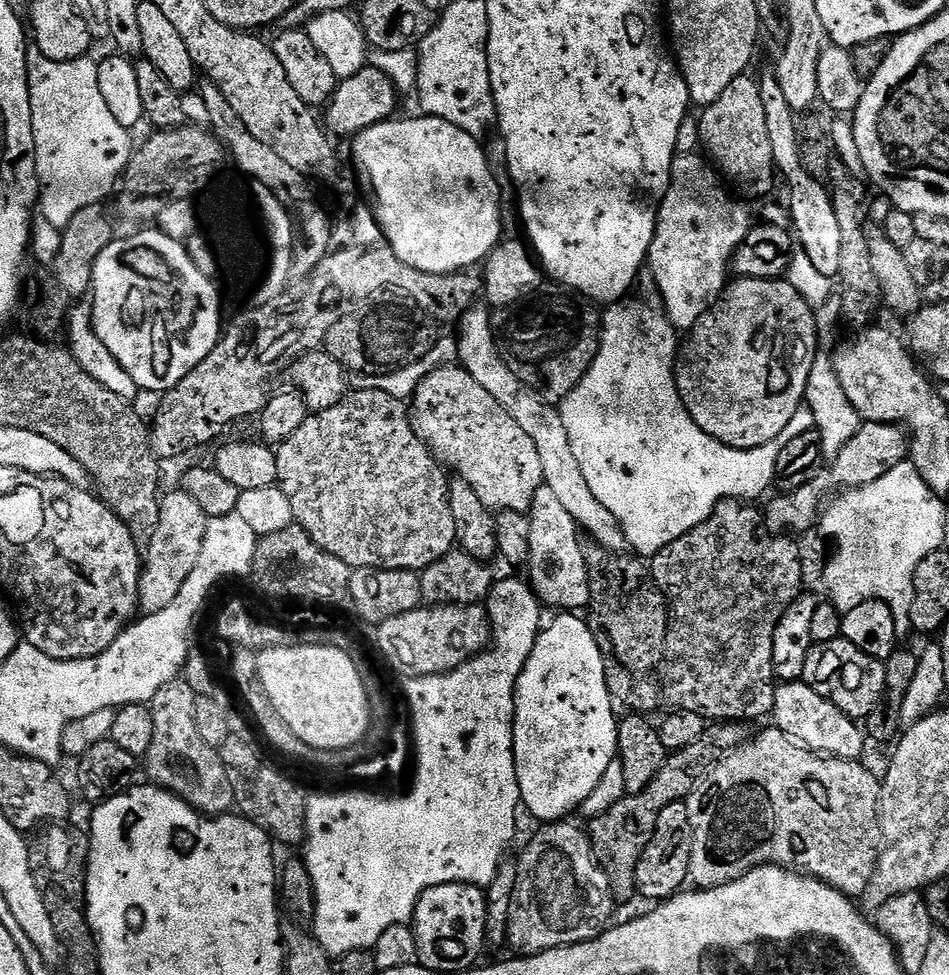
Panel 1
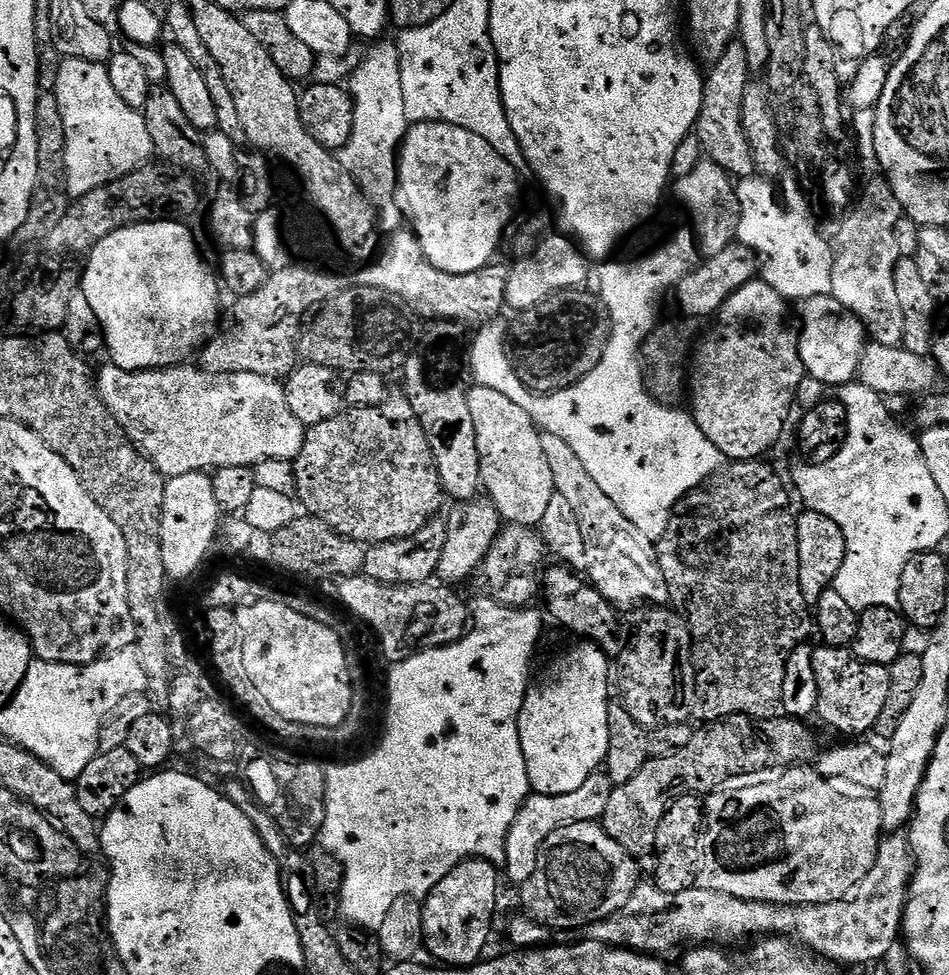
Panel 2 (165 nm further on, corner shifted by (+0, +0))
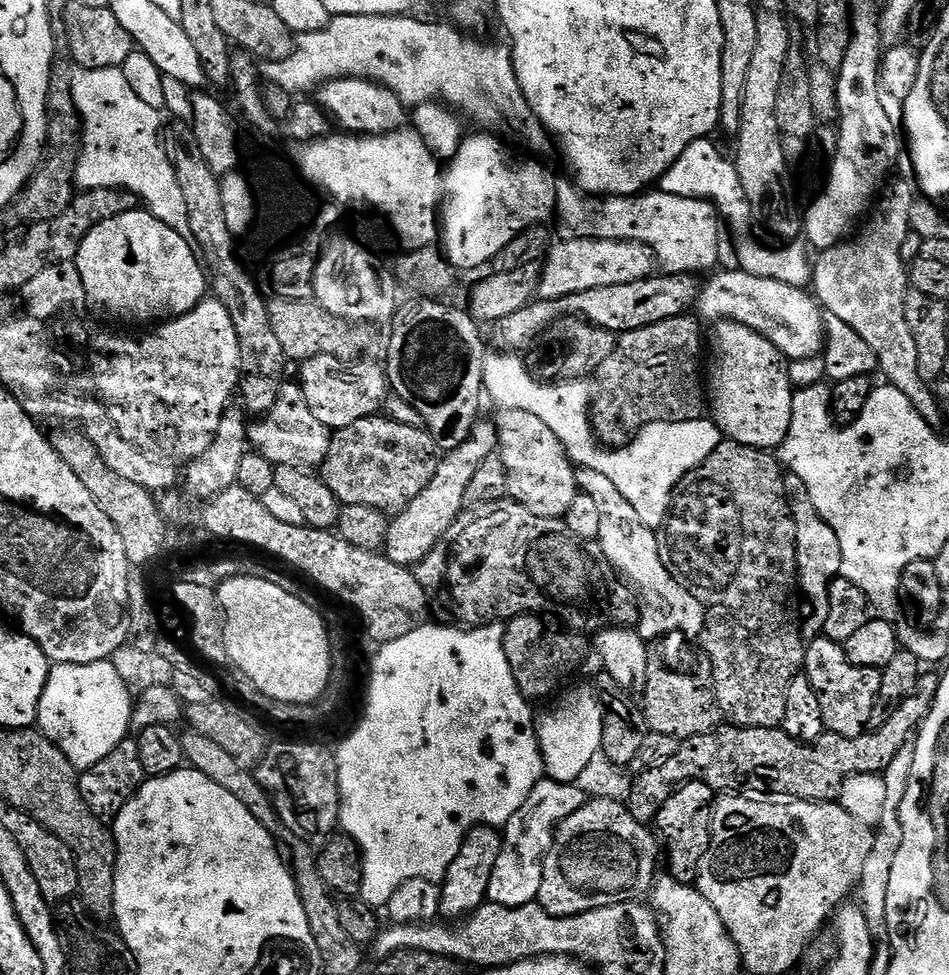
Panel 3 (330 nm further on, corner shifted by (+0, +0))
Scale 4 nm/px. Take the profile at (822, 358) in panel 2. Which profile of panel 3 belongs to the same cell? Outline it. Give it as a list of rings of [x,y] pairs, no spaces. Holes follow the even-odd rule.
[[[739,268],[719,272],[720,274],[703,283],[697,296],[696,310],[705,321],[734,320],[750,326],[756,332],[761,332],[767,340],[774,342],[774,346],[778,346],[778,350],[789,361],[819,357],[823,353],[826,343],[826,316],[820,301],[811,291],[752,276]]]

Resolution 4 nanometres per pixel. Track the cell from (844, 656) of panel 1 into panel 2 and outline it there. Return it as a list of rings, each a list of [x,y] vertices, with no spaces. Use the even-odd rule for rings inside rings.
[[[817,647],[814,651],[814,678],[818,678],[818,706],[816,716],[824,724],[829,724],[844,738],[860,738],[863,732],[871,733],[875,729],[878,718],[886,707],[886,698],[890,695],[890,674],[882,664],[871,664],[856,657],[848,648]]]

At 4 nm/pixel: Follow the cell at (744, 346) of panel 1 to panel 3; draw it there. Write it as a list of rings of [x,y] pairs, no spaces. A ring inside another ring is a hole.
[[[722,320],[711,325],[712,337],[706,340],[706,404],[710,418],[720,427],[721,437],[738,442],[742,446],[779,449],[790,430],[792,421],[792,397],[794,387],[788,376],[789,361],[761,334],[750,326],[734,320]]]

